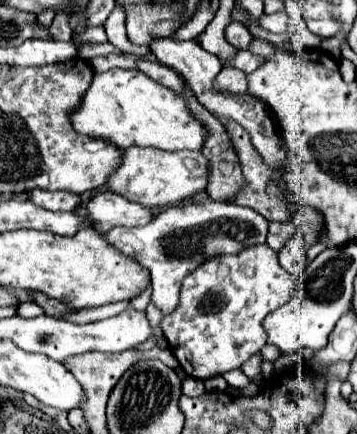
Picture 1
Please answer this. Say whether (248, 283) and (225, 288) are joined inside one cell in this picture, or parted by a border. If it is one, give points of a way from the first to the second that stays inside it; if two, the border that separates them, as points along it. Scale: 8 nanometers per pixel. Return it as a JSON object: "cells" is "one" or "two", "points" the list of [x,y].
{"cells":"one","points":[[246,293]]}

